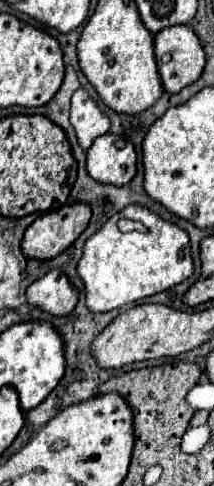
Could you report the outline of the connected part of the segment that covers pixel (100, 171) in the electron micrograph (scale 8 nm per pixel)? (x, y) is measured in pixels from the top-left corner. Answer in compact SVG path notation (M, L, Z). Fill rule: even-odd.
M114 135L98 137L86 151L86 171L94 181L106 185L126 185L136 175L136 153L130 141L116 147Z

